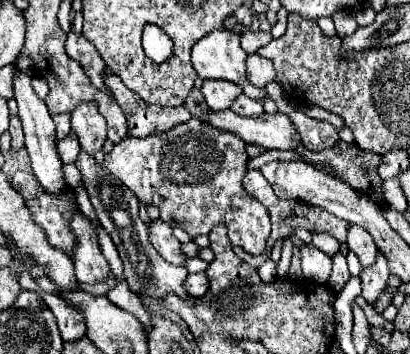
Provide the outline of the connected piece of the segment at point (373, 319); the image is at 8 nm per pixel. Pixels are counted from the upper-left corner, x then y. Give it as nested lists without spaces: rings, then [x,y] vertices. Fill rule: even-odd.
[[[358,296],[355,299],[356,303],[363,310],[367,321],[370,326],[386,328],[387,331],[392,332],[394,330],[394,325],[391,322],[386,321],[381,314],[378,314],[374,307],[369,305],[362,296]]]

